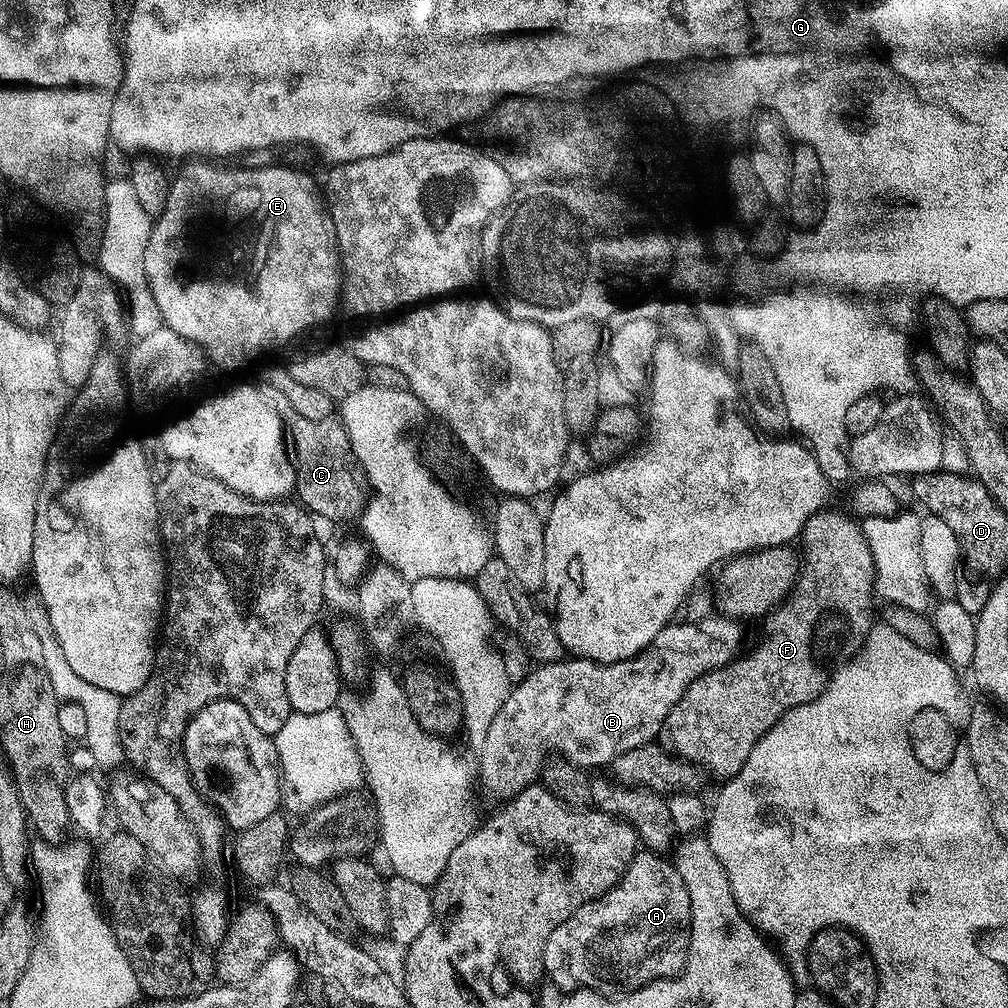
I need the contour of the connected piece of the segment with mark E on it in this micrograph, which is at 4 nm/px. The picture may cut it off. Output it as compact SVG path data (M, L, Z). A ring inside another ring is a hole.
M185 163L177 176L171 177L166 198L166 210L155 217L150 242L146 242L146 278L158 302L158 310L164 319L163 327L169 328L182 338L196 344L209 361L221 364L224 368L236 368L247 362L259 352L268 352L271 348L280 348L291 340L307 334L311 328L320 328L335 312L342 300L342 269L340 250L334 246L332 218L326 214L326 200L316 193L316 184L299 168L193 168L193 163Z

